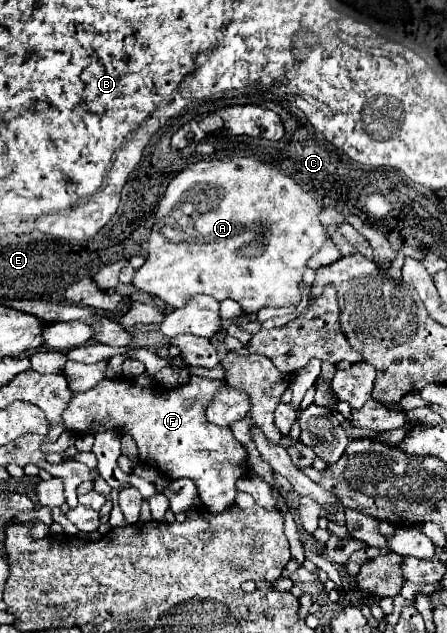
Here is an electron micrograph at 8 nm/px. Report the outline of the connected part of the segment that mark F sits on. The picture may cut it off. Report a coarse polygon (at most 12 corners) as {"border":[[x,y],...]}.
{"border":[[104,379],[74,393],[78,435],[128,429],[142,463],[234,505],[246,451],[206,421],[218,379],[170,391]]}

